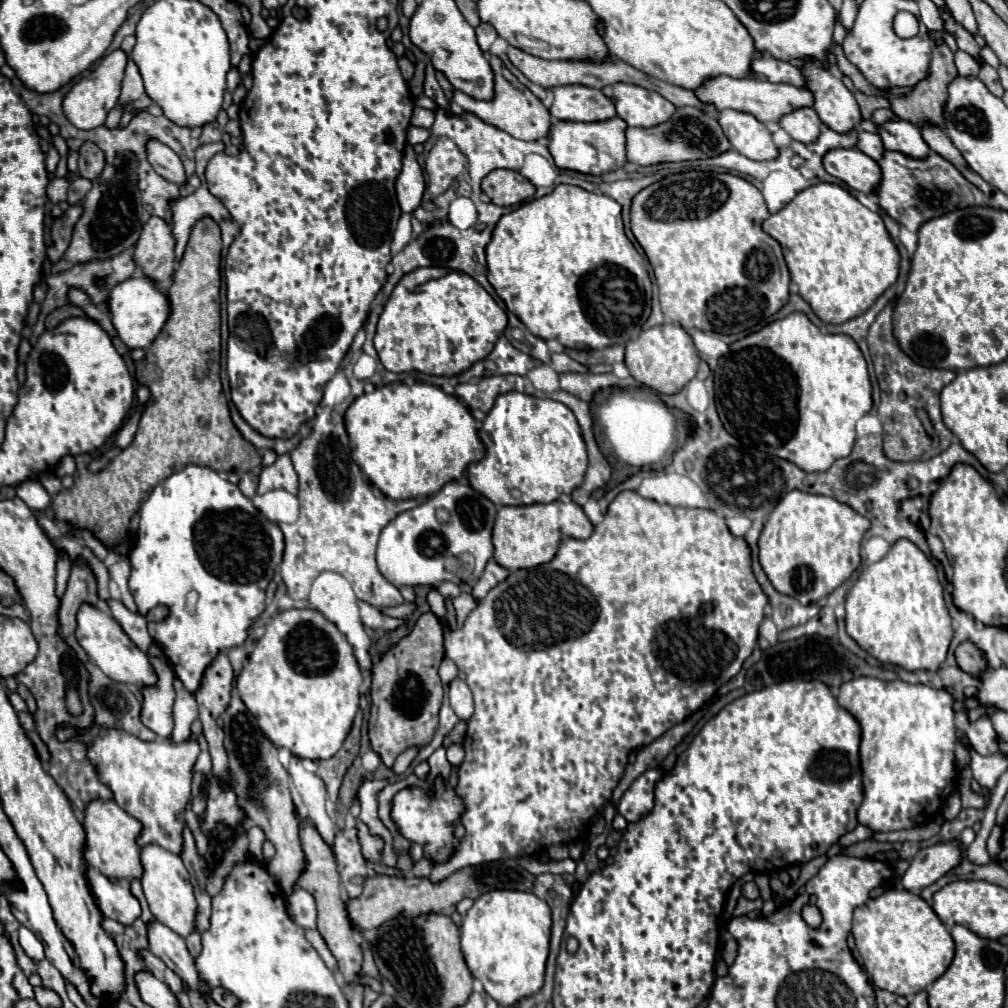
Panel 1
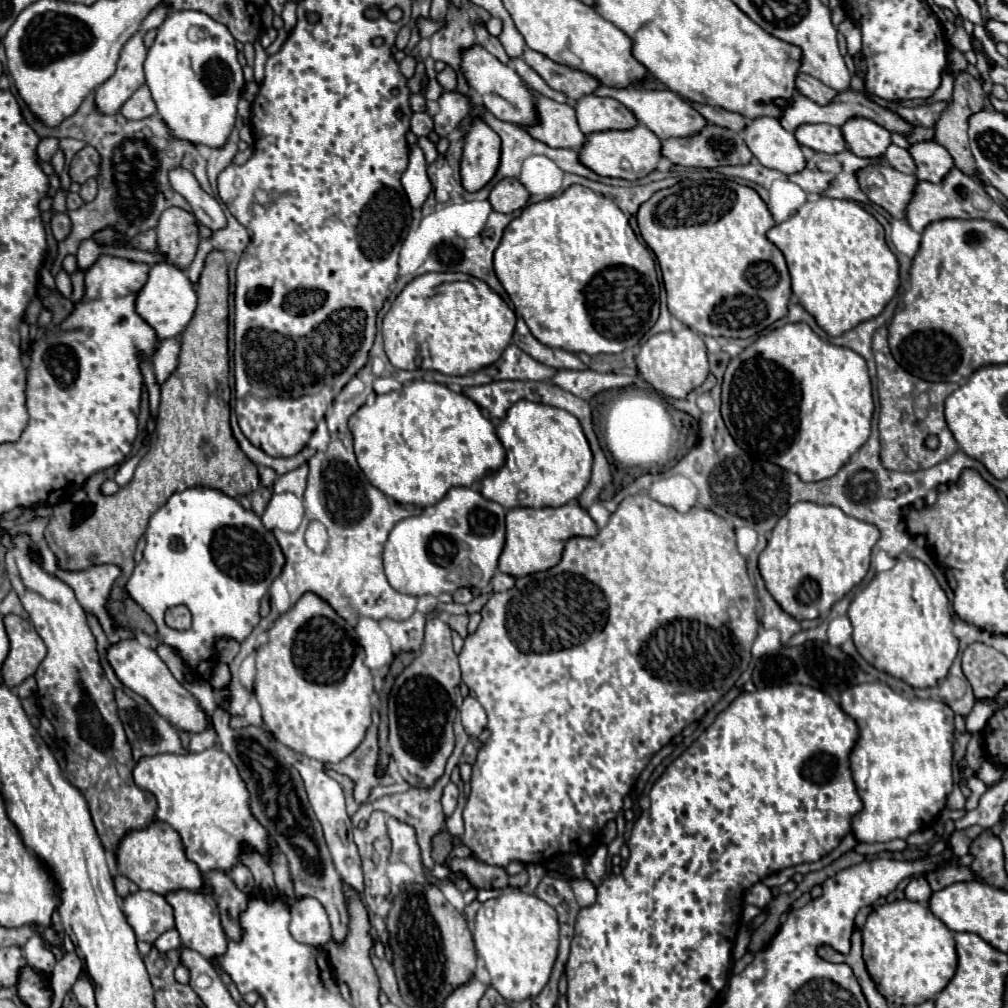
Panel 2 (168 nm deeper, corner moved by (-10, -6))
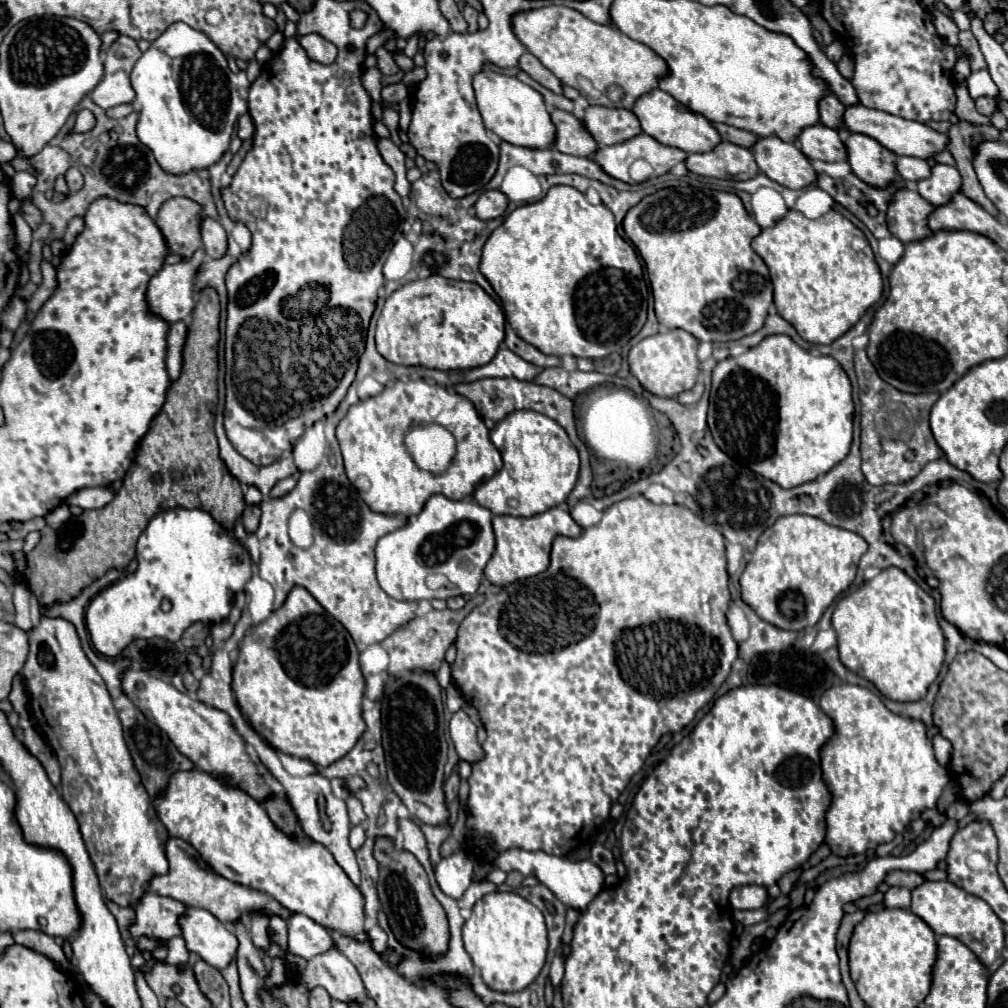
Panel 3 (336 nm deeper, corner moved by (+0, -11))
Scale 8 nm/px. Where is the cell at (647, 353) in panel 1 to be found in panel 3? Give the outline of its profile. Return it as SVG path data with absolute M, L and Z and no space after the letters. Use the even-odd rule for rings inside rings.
M674 329L668 333L658 333L642 339L628 353L630 373L640 381L640 385L658 397L676 397L682 391L694 387L698 377L698 359L696 359L698 339L694 339L684 329Z

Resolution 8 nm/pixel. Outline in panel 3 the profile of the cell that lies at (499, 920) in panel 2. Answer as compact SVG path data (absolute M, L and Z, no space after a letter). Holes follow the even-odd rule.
M496 891L484 895L472 907L472 915L464 923L462 935L466 951L474 961L474 967L480 967L480 975L492 991L524 991L524 987L528 987L538 977L546 963L548 931L544 915L538 907L534 907L518 893Z

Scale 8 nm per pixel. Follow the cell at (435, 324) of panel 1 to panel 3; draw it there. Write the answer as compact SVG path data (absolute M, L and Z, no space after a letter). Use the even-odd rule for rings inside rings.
M440 275L398 287L384 303L376 323L376 349L396 365L420 365L440 371L474 369L492 361L504 341L504 313L478 285Z

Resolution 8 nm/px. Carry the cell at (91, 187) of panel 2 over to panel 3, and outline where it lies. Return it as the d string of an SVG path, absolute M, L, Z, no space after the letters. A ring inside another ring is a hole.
M70 167L70 169L66 171L66 183L68 183L70 193L80 191L80 187L84 185L84 179L82 179L82 175L80 175L80 171L78 171L76 167Z

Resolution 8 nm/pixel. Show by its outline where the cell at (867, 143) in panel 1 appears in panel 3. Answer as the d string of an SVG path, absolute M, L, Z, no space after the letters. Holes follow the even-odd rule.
M901 156L896 159L896 171L898 175L908 181L910 185L920 181L920 179L926 179L931 174L931 167L926 162L926 160L916 158Z

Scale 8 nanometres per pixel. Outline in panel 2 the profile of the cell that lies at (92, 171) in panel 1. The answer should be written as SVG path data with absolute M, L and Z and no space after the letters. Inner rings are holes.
M84 146L74 160L70 162L70 178L72 182L86 182L88 178L96 178L98 176L98 154L88 154L88 146Z

